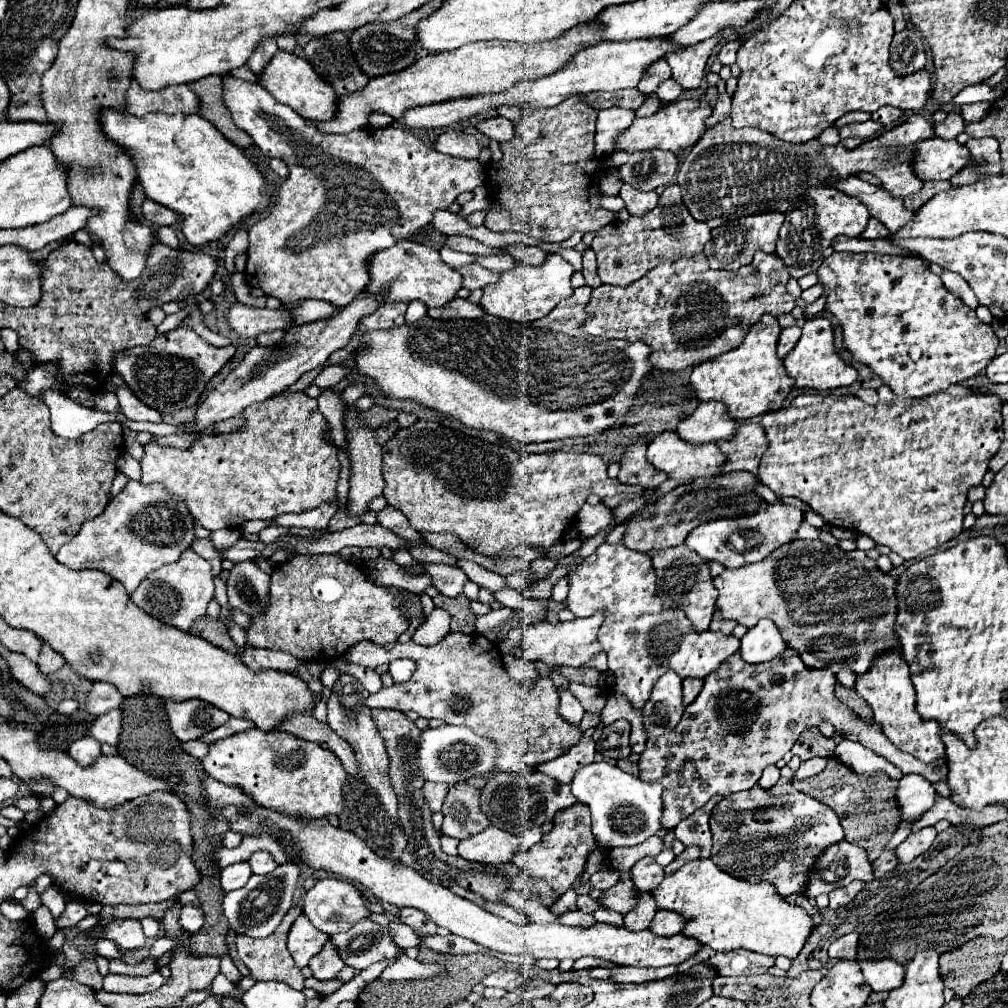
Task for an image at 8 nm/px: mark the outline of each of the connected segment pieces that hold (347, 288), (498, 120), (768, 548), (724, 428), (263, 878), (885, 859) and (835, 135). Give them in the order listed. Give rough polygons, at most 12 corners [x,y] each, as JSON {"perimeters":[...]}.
{"perimeters":[[[259,83],[225,105],[289,165],[245,279],[349,305],[375,253],[485,183],[393,125],[323,135]],[[491,117],[477,123],[477,129],[505,143],[515,127],[505,117]],[[761,501],[755,515],[715,519],[685,543],[729,569],[791,543],[799,507]],[[707,401],[683,419],[687,443],[733,439],[741,425],[727,405]],[[299,867],[251,875],[227,893],[237,935],[269,937],[291,909]],[[887,851],[873,861],[875,879],[893,871],[895,851]],[[839,127],[825,129],[819,137],[823,145],[837,145],[841,141]]]}

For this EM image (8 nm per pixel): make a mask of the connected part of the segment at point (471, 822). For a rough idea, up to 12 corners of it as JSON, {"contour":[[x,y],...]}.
{"contour":[[467,781],[449,787],[443,835],[467,839],[489,819],[481,791]]}

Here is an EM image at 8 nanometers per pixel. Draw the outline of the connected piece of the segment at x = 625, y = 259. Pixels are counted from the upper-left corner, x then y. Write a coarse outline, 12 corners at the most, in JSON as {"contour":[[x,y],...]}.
{"contour":[[679,185],[647,215],[601,227],[603,283],[629,285],[663,261],[701,253],[709,227]]}

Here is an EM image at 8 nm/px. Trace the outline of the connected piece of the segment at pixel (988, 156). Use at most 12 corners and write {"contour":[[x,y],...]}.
{"contour":[[969,139],[971,161],[951,185],[971,185],[981,175],[999,175],[997,139]]}

